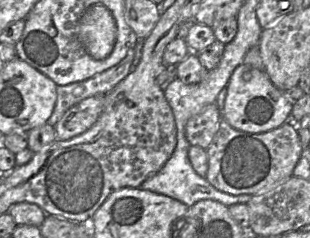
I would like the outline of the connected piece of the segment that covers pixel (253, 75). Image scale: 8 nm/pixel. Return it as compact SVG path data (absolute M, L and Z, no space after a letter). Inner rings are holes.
M242 63L233 71L226 86L227 94L221 118L226 120L233 128L248 133L260 133L275 129L291 118L291 110L294 101L291 100L286 91L277 88L269 79L264 70L259 70L248 64Z

